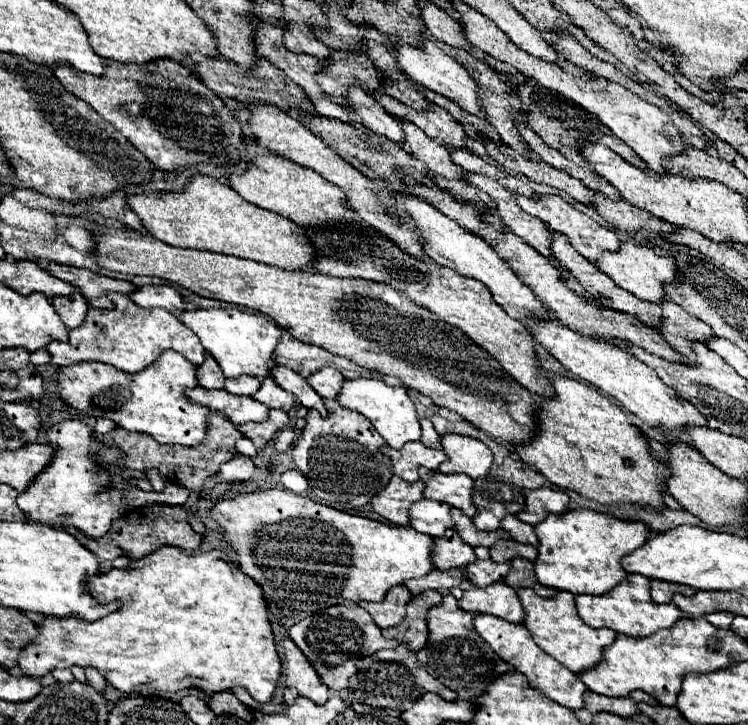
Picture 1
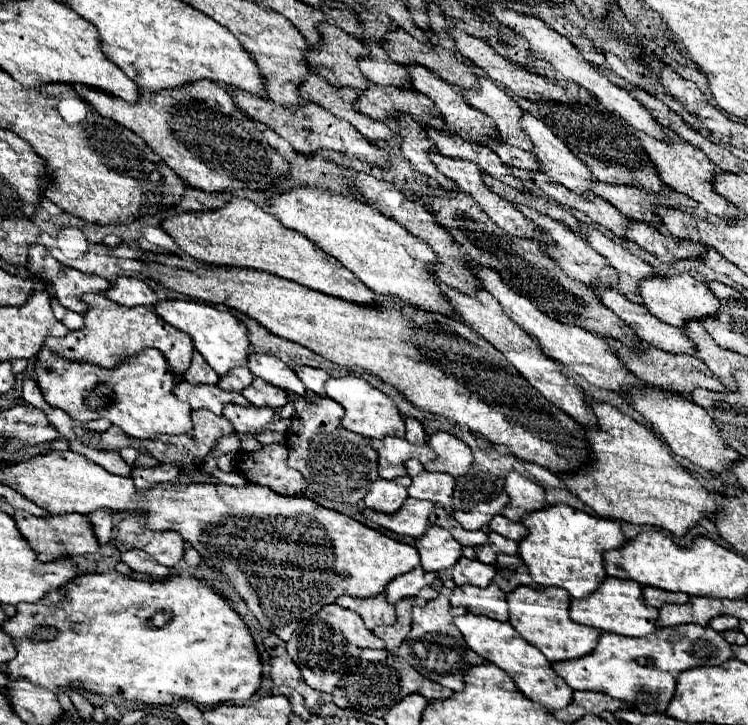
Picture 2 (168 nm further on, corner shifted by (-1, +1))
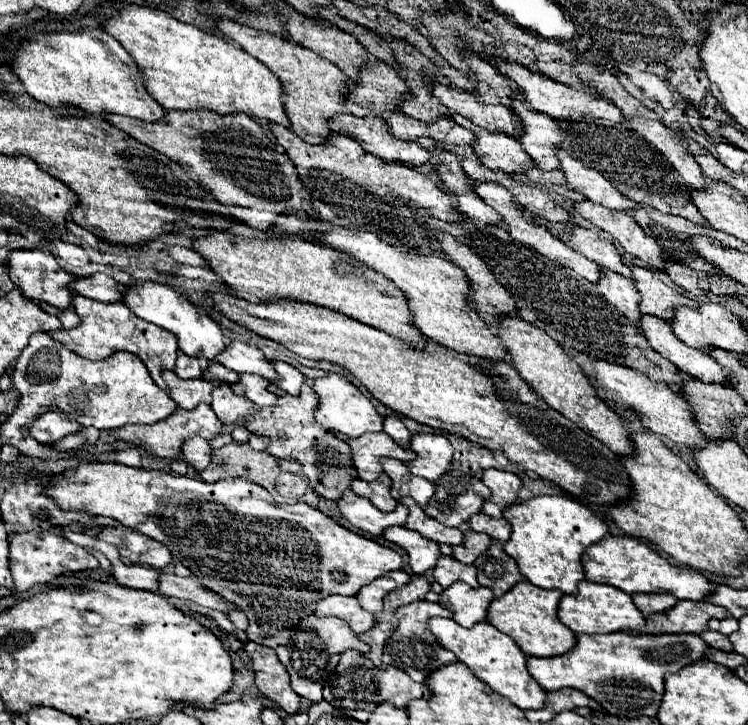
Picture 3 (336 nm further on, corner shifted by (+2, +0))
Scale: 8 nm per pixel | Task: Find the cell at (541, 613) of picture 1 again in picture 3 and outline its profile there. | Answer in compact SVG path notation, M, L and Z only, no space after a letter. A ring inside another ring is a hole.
M530 581L516 583L508 593L494 599L488 609L488 621L498 627L502 633L510 635L526 655L536 657L554 657L564 655L576 647L576 635L572 629L564 627L558 619L558 601L562 599L560 589L542 589Z

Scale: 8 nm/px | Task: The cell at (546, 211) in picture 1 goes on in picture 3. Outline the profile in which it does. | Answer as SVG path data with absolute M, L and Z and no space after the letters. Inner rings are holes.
M634 263L628 265L632 271L632 281L640 293L640 311L656 315L660 319L670 321L672 319L672 309L678 305L688 305L696 307L696 301L684 297L678 293L674 287L666 285L662 279L656 277L654 271L638 267Z

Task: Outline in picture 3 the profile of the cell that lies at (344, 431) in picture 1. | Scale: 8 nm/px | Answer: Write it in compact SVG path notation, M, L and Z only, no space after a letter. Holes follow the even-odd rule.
M304 383L304 391L298 397L286 393L280 387L276 387L274 393L278 395L276 407L260 409L250 421L246 421L246 429L250 429L252 433L270 437L268 453L272 453L274 457L280 457L280 459L298 461L304 467L306 477L340 477L340 481L336 479L336 485L330 485L336 489L338 489L338 485L346 487L348 483L352 483L352 479L358 479L358 471L352 463L352 451L350 451L348 443L338 439L332 431L324 429L314 419L314 413L320 405L314 389Z

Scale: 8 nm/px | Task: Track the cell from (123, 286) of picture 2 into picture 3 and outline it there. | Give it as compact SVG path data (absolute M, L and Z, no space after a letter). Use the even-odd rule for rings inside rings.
M94 273L90 277L82 277L74 281L72 291L102 303L116 303L116 301L122 301L124 297L124 287L104 273Z

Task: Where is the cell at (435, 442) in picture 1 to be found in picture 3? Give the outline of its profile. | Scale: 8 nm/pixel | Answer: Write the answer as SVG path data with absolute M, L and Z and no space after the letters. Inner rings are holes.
M396 415L386 417L386 421L384 421L384 431L386 431L398 445L406 445L406 447L408 447L412 435L410 435L410 431L406 429L406 425L400 421L400 417L396 417Z

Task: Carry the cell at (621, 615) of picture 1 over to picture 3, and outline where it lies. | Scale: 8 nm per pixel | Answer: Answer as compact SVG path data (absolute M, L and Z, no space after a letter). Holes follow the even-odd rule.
M582 581L576 595L564 595L558 605L560 621L574 633L616 633L616 631L642 631L646 625L644 615L636 609L632 597L612 585Z

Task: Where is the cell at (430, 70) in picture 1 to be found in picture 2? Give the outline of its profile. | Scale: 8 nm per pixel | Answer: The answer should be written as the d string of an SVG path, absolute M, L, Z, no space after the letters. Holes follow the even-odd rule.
M479 78L479 84L481 84L481 90L477 92L461 90L465 100L473 108L491 116L497 122L497 130L507 144L531 152L531 140L527 132L519 128L519 116L523 116L523 108L493 80Z

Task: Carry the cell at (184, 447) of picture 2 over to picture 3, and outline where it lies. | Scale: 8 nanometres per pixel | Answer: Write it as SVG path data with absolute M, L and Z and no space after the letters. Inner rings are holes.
M198 405L192 411L178 409L168 421L160 421L160 425L152 425L152 427L146 427L146 425L126 425L124 429L114 429L114 431L108 431L108 433L114 435L116 439L122 439L122 441L132 443L132 445L136 445L140 449L146 449L146 451L150 451L156 457L176 459L176 457L182 455L182 443L188 437L200 436L210 440L217 437L220 431L222 431L222 423L216 419L216 413L212 413L210 405Z

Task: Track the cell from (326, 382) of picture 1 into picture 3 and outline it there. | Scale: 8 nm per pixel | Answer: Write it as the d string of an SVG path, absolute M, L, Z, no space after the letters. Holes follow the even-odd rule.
M274 361L274 367L282 377L280 381L276 381L276 385L284 387L290 395L298 395L302 389L302 383L308 381L306 375L302 375L296 367L292 367L290 363L284 363L284 361Z

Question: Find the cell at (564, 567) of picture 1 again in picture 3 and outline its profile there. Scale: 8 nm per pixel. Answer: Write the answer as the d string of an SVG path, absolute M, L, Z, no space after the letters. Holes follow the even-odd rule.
M540 495L530 501L516 501L516 505L504 511L504 519L512 525L512 537L506 541L504 551L516 559L520 573L536 587L556 587L570 595L574 595L578 583L586 579L582 553L608 533L606 521L566 495Z

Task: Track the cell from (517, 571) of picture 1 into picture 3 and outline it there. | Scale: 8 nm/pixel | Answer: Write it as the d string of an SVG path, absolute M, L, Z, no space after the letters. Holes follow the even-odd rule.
M494 541L488 553L484 553L484 557L476 559L474 563L478 569L480 585L490 587L496 597L502 597L516 583L524 581L524 575L520 573L516 561L502 547L504 543Z

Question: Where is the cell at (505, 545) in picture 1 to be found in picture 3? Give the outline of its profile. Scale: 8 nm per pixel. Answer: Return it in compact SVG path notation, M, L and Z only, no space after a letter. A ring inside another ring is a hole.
M466 531L466 539L462 545L454 547L454 557L462 563L474 563L476 557L480 557L484 551L488 551L492 545L492 537L486 533Z

